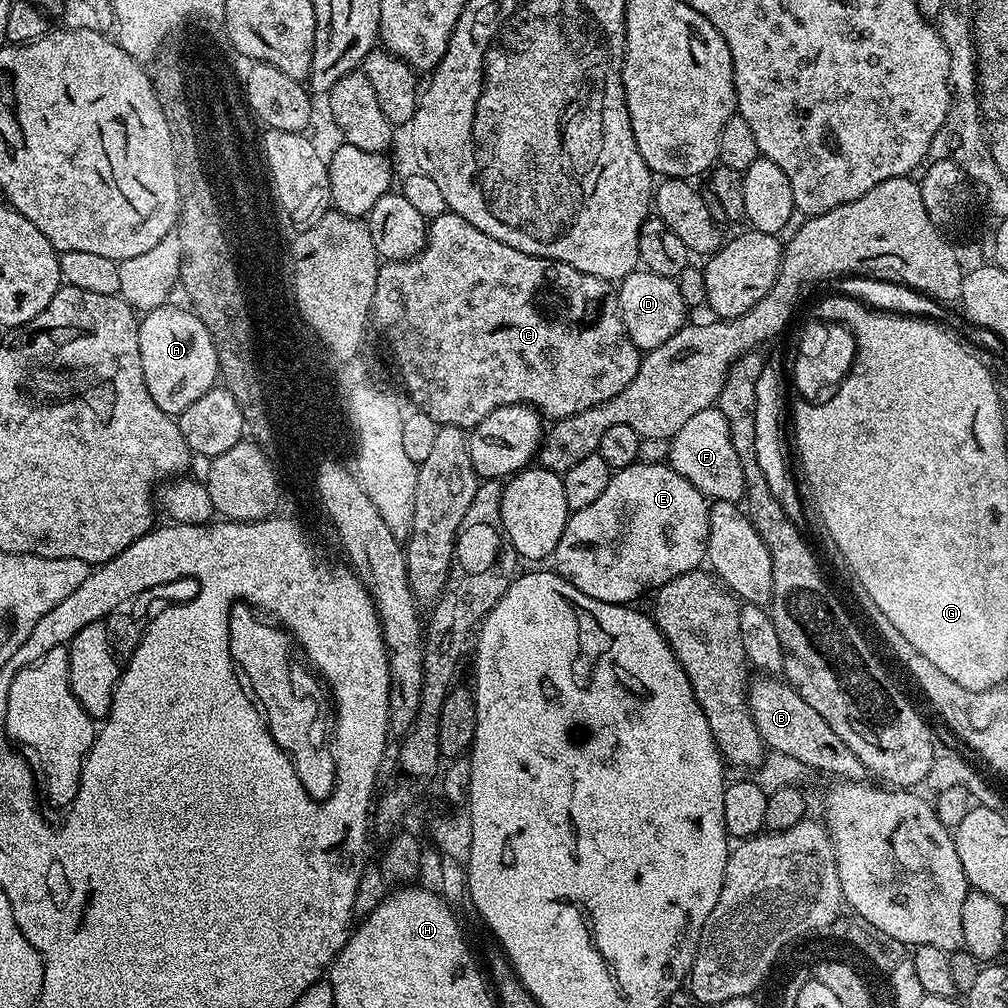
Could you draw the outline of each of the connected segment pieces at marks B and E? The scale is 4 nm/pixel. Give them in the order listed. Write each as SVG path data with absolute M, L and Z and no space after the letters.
M756 678L748 685L748 709L754 718L754 726L758 730L765 745L773 752L791 754L798 762L806 762L813 773L829 772L844 782L860 782L865 779L866 769L862 762L826 726L826 718L817 714L804 699L780 678Z
M637 462L626 466L625 468L613 471L610 482L606 486L606 491L592 503L586 506L586 510L578 510L571 513L566 522L566 526L562 530L562 538L558 542L554 553L555 571L559 572L563 580L569 580L578 590L582 590L582 594L586 594L595 600L602 602L610 602L611 604L627 604L631 605L636 599L649 589L655 590L661 588L666 582L670 582L674 578L678 578L687 572L697 571L705 563L708 554L708 509L710 507L709 497L703 496L697 488L690 482L686 482L686 478L682 478L678 474L678 470L674 470L672 465L667 462L661 464L644 464L645 462Z

